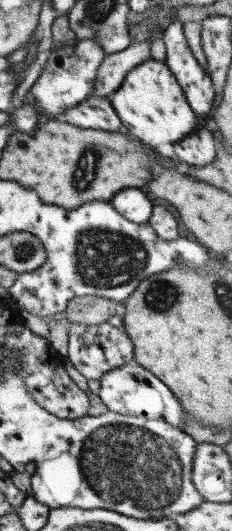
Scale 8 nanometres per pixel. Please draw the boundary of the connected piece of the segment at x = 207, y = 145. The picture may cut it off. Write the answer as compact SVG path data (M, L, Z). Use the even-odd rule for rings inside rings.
M200 126L194 132L173 144L173 151L179 162L189 167L204 167L214 161L215 149L212 132Z

